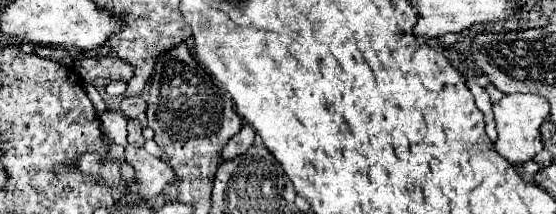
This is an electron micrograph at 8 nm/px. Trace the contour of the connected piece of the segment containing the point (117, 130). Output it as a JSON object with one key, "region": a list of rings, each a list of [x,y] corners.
{"region":[[[105,110],[101,116],[101,130],[103,134],[107,134],[105,138],[113,144],[121,144],[121,146],[127,146],[127,140],[125,140],[125,126],[127,126],[127,118],[121,114],[121,112],[113,112],[113,110]]]}

